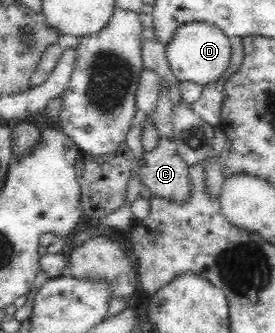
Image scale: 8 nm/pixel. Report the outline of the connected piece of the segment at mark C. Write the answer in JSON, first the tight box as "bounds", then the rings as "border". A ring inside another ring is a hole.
{"bounds":[139,138,191,202],"border":[[[160,138],[159,143],[151,151],[145,151],[139,170],[141,183],[151,190],[152,196],[170,198],[173,202],[183,202],[191,194],[188,165],[177,154],[177,148],[172,139]]]}

